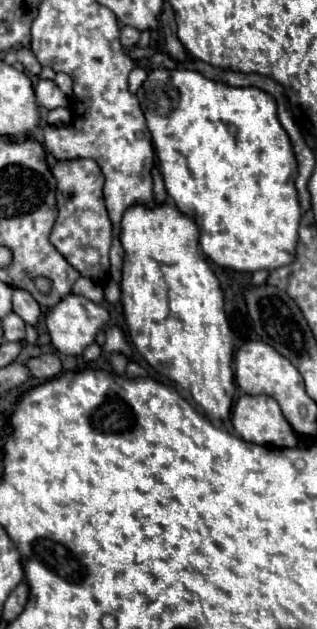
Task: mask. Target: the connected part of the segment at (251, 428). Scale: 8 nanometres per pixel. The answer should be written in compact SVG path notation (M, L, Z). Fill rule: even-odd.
M242 394L232 410L236 434L252 444L296 448L298 436L282 416L278 402L270 396Z

